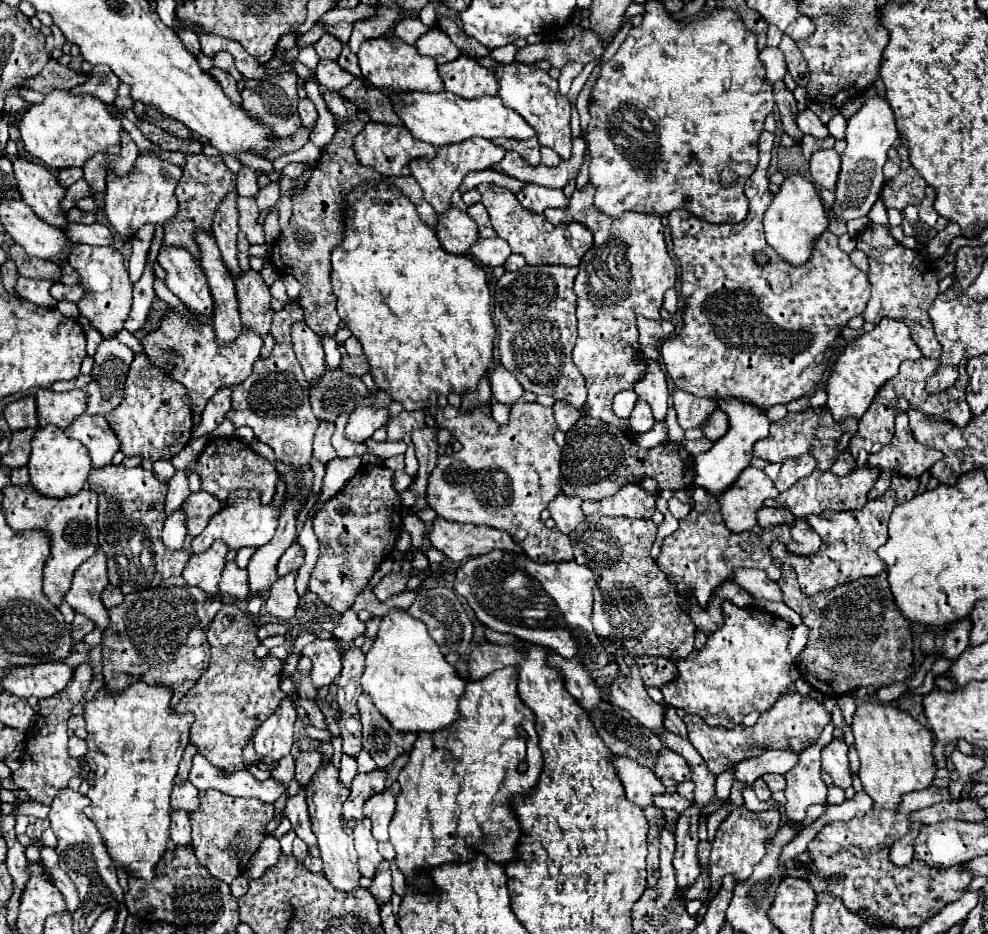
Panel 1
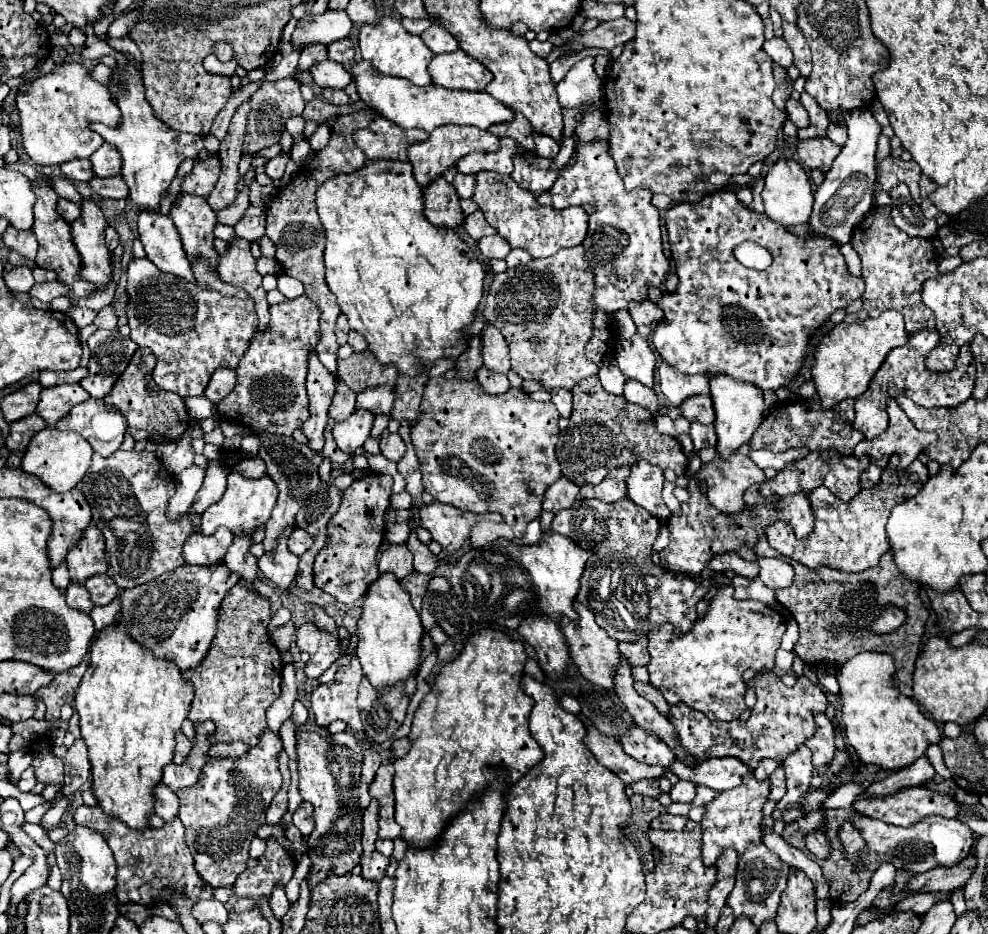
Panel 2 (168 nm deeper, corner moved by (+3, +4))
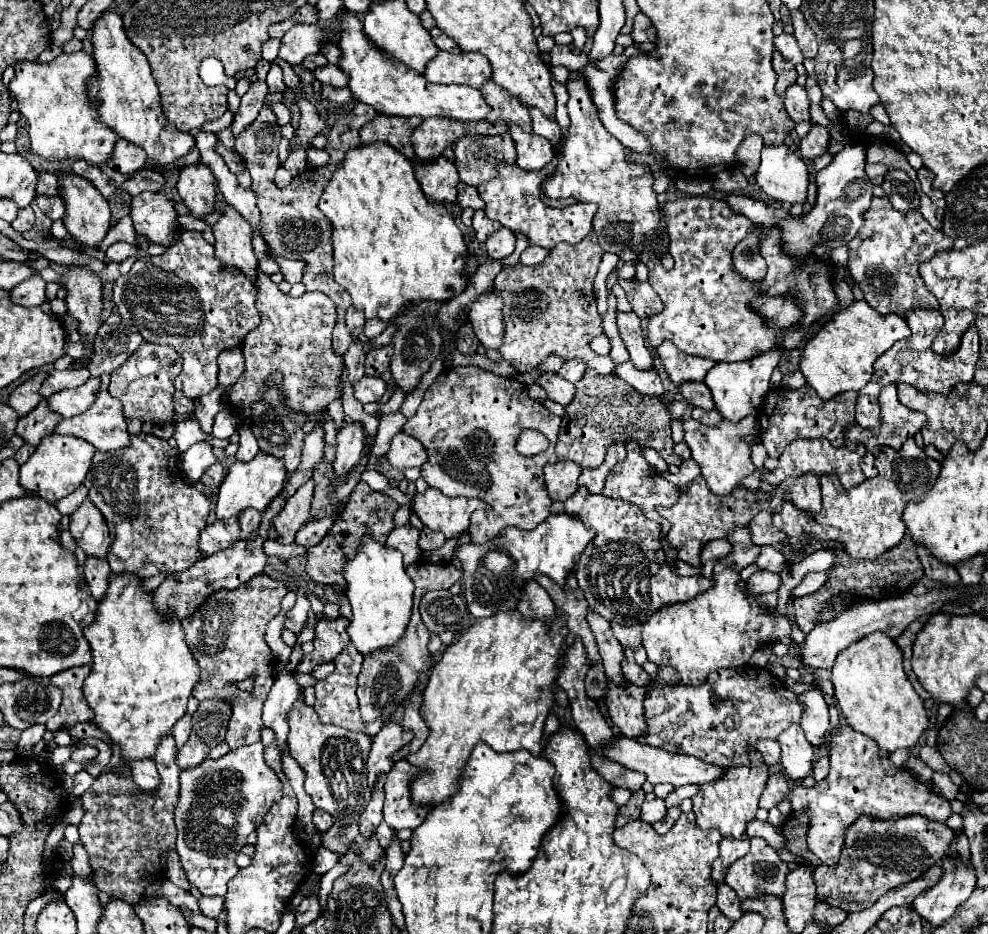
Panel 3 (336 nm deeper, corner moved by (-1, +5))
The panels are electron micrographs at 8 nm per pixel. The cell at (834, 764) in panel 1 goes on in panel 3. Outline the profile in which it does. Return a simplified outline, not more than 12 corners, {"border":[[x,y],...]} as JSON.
{"border":[[818,691],[800,695],[806,705],[800,727],[806,739],[824,749],[830,721]]}

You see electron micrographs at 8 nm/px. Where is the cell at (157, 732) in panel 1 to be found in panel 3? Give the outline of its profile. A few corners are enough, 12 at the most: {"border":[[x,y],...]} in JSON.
{"border":[[140,579],[84,629],[92,723],[152,759],[200,669]]}

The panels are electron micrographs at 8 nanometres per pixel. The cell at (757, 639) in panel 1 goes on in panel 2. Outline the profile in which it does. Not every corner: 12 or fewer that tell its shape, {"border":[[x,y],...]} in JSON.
{"border":[[720,586],[688,632],[648,632],[650,684],[738,720],[786,620]]}

